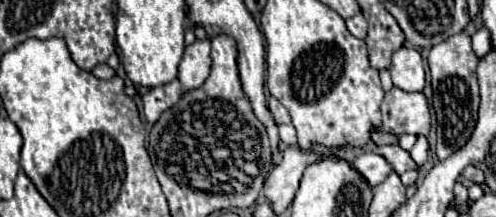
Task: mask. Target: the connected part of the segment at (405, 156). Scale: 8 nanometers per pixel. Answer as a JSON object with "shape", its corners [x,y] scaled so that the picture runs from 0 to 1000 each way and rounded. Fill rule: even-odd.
{"shape":[[[758,673],[754,700],[774,719],[798,802],[815,802],[827,774],[843,774],[835,756],[835,737],[827,728],[827,710],[819,691],[810,691],[806,673]]]}

